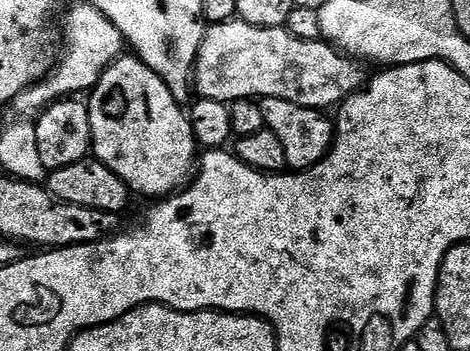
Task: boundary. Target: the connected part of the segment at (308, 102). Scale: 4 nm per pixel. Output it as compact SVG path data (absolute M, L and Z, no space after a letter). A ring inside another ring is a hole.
M234 17L228 23L214 23L206 30L193 66L193 87L202 99L230 105L240 99L282 99L304 107L330 109L343 104L349 96L361 90L367 79L361 67L358 60L342 53L332 43L321 39L299 41L299 37L284 27L256 27Z

